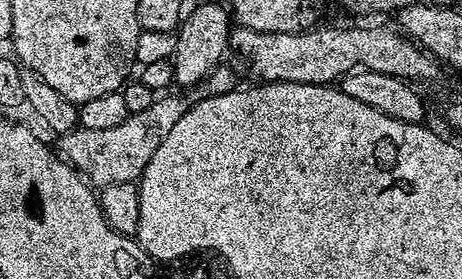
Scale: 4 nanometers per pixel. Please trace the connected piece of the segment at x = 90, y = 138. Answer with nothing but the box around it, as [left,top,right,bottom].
[60,93,190,188]

